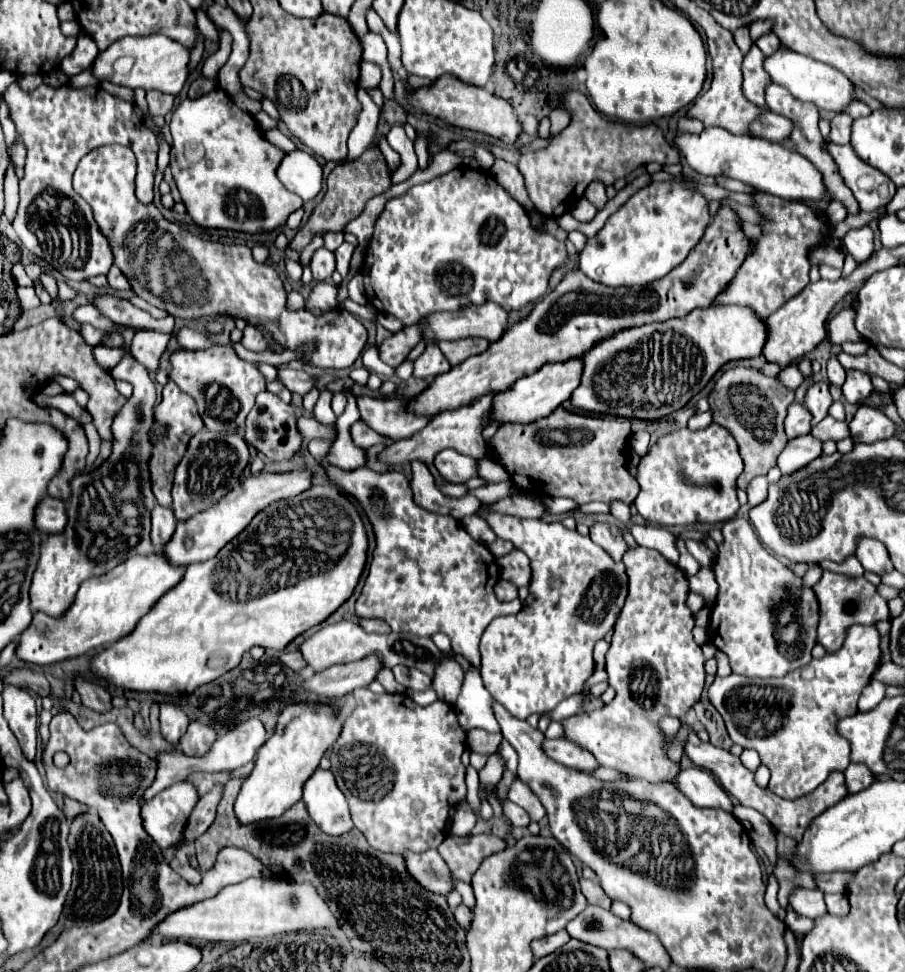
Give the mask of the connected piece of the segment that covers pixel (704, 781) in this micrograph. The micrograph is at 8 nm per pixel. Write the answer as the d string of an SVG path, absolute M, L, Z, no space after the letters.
M688 767L682 769L680 775L674 781L678 791L686 795L692 805L696 807L708 807L708 809L722 809L726 813L732 813L734 805L730 795L720 787L720 783L710 775L706 769L700 767Z

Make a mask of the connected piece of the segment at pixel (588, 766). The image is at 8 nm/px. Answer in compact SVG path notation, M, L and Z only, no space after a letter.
M552 739L552 741L544 741L544 751L548 753L550 759L554 759L556 763L576 769L576 771L584 771L584 773L592 773L594 769L598 769L598 761L596 757L586 751L580 745L574 745L568 739Z

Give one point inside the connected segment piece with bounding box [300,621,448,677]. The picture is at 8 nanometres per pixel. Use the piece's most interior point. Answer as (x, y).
(344, 641)

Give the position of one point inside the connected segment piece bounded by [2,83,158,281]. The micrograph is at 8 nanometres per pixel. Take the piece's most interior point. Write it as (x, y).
(59, 126)

